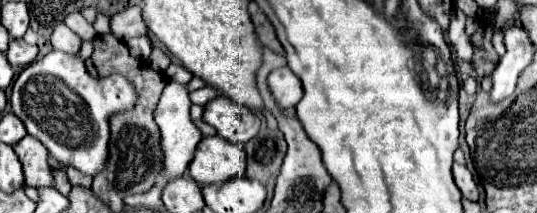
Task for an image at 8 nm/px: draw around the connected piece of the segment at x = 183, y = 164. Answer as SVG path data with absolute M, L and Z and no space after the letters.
M168 82L162 96L160 96L160 102L154 110L154 120L160 128L160 150L162 150L162 180L164 182L170 182L178 176L182 176L186 170L188 170L188 164L190 160L194 158L194 150L198 146L198 142L202 140L202 134L198 132L198 128L194 126L192 118L190 118L190 98L188 98L188 90L186 86L178 84L178 82Z

